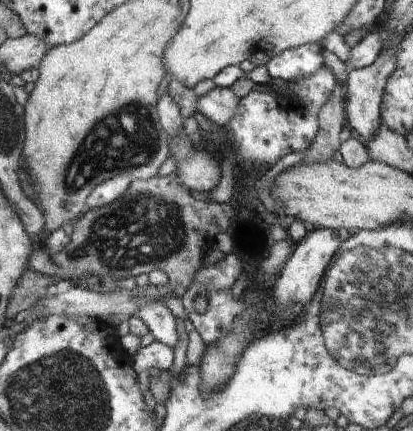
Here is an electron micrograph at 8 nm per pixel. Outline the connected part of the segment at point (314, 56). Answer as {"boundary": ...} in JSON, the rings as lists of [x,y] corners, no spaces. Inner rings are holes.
{"boundary":[[[305,43],[296,49],[287,49],[273,57],[266,65],[271,78],[290,83],[311,77],[324,66],[326,58],[319,43]]]}

